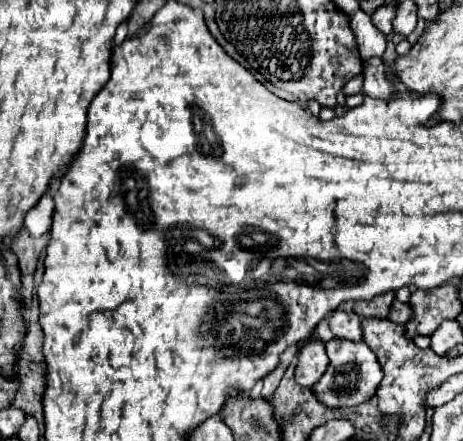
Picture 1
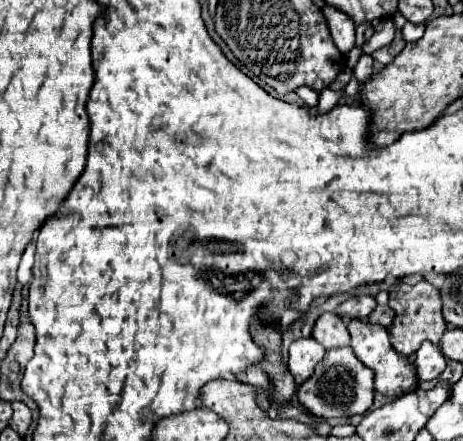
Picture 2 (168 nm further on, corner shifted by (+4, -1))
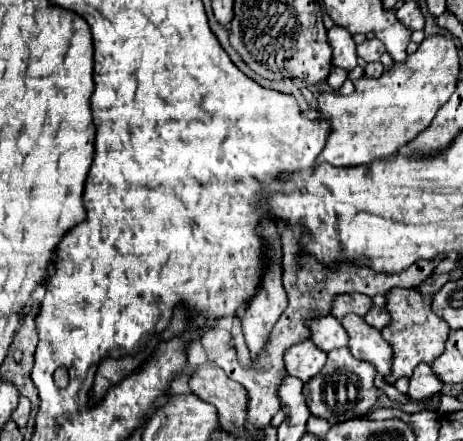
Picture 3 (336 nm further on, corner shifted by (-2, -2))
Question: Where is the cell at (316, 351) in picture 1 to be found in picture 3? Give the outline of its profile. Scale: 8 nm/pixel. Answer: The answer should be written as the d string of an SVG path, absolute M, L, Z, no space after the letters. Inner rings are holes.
M310 339L304 343L292 345L284 353L286 371L304 383L310 381L314 375L318 375L320 369L324 367L324 363L326 363L326 353L322 349L318 349Z

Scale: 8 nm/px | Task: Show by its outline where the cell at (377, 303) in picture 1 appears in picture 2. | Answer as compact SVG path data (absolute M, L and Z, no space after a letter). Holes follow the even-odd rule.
M354 296L354 298L348 298L346 302L342 302L338 308L336 308L336 314L342 316L342 318L368 318L368 314L374 310L376 306L376 300L372 296Z

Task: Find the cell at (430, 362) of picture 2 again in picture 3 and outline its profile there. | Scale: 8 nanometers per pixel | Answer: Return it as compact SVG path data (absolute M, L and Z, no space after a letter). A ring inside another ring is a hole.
M420 363L420 367L416 367L414 373L412 373L412 377L410 377L408 395L412 399L424 399L424 397L430 397L434 393L440 393L442 387L444 387L444 383L432 371L432 367L428 363Z

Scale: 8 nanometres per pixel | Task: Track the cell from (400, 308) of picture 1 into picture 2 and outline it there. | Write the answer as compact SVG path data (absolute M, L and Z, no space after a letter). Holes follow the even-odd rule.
M376 306L376 308L372 310L372 314L368 316L368 320L386 328L386 326L390 326L390 322L394 320L394 312L392 312L390 306Z

